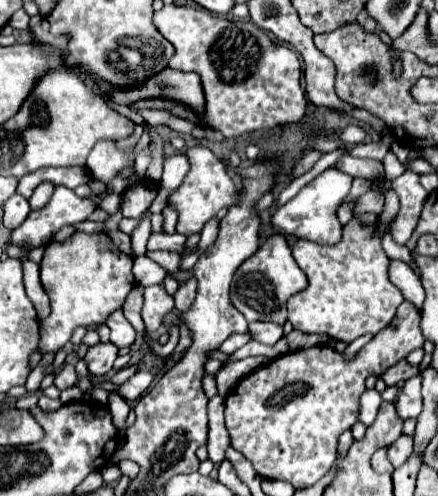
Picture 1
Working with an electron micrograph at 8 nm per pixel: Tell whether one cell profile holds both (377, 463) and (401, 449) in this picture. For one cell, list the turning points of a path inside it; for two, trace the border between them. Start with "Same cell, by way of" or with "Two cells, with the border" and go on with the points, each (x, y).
Two cells, with the border (386, 447), (388, 460), (392, 463), (392, 466), (395, 469)

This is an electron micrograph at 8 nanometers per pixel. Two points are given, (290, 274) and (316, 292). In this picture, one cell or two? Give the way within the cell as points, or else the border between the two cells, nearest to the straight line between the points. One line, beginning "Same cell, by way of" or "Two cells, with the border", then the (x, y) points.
Two cells, with the border (287, 320), (287, 301), (294, 294), (305, 290), (308, 285), (307, 276), (296, 264), (291, 248)

